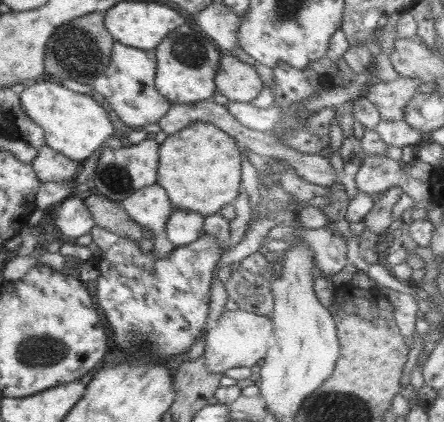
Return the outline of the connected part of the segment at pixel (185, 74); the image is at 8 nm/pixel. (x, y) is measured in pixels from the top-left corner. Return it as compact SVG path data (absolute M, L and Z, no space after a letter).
M179 26L153 50L156 59L155 85L173 104L186 104L212 98L217 88L214 77L222 51L206 36L190 26Z

